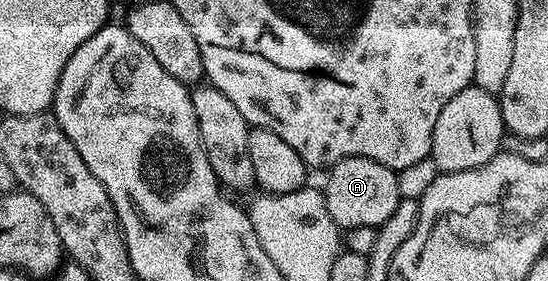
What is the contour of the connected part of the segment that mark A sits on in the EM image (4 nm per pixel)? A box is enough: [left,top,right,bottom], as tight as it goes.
[322,156,400,231]

